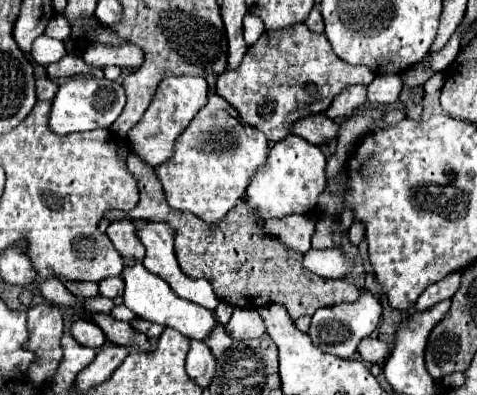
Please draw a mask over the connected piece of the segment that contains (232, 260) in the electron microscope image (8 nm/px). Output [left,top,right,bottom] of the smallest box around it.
[108,152,360,319]

